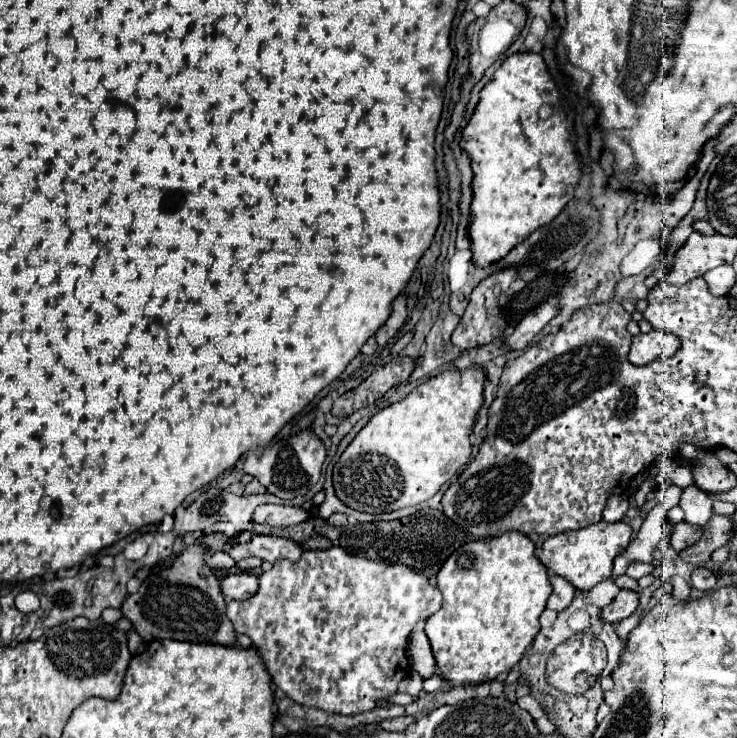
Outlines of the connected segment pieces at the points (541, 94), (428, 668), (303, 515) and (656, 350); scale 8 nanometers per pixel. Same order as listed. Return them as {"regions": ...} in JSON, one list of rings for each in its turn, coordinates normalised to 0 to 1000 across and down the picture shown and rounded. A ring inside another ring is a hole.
{"regions":[[[[711,69],[692,75],[678,93],[670,99],[668,110],[662,110],[651,123],[651,140],[638,159],[635,169],[627,175],[624,199],[635,207],[643,229],[643,272],[640,272],[640,297],[638,297],[638,327],[640,327],[640,354],[649,362],[662,362],[665,356],[678,354],[692,343],[700,329],[711,327],[722,313],[741,305],[765,283],[765,278],[776,270],[776,259],[790,243],[790,218],[776,194],[776,172],[779,172],[779,148],[773,142],[773,153],[765,145],[763,129],[752,104],[746,102],[735,75]],[[744,140],[752,153],[744,161],[733,161],[730,148]]],[[[570,841],[559,858],[556,858],[556,871],[554,871],[554,888],[556,888],[556,898],[559,907],[564,912],[570,912],[575,920],[592,915],[592,893],[586,888],[586,877],[583,869],[575,858],[575,841]]],[[[353,684],[345,692],[345,706],[353,709],[364,709],[369,714],[393,714],[393,711],[404,711],[410,706],[415,706],[421,701],[421,695],[410,687],[393,687],[393,684]]],[[[885,446],[882,451],[866,451],[858,459],[858,473],[852,478],[852,486],[860,495],[877,495],[887,486],[912,484],[923,473],[923,459],[912,451]]]]}

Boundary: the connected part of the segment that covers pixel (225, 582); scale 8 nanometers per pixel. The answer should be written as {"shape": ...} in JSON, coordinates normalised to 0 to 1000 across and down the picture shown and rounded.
{"shape":[[[312,776],[301,785],[301,804],[307,812],[331,814],[350,798],[350,782],[342,776]]]}

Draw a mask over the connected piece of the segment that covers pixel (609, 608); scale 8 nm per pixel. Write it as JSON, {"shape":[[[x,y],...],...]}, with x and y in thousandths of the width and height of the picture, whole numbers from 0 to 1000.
{"shape":[[[844,798],[844,801],[833,809],[833,814],[817,825],[814,836],[817,836],[820,844],[839,844],[839,841],[844,841],[847,836],[858,833],[858,831],[863,828],[863,822],[866,822],[866,806],[863,806],[860,801]]]}

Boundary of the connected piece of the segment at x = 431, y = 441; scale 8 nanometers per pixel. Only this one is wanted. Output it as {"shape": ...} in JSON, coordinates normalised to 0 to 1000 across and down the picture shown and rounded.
{"shape":[[[638,497],[630,503],[608,500],[567,522],[551,541],[513,557],[499,570],[499,576],[480,592],[480,598],[469,606],[469,611],[453,630],[456,671],[472,687],[507,698],[581,679],[589,668],[597,665],[602,654],[608,654],[638,625],[640,617],[638,589],[646,562],[657,546],[657,519],[659,519],[657,500],[649,497]]]}

